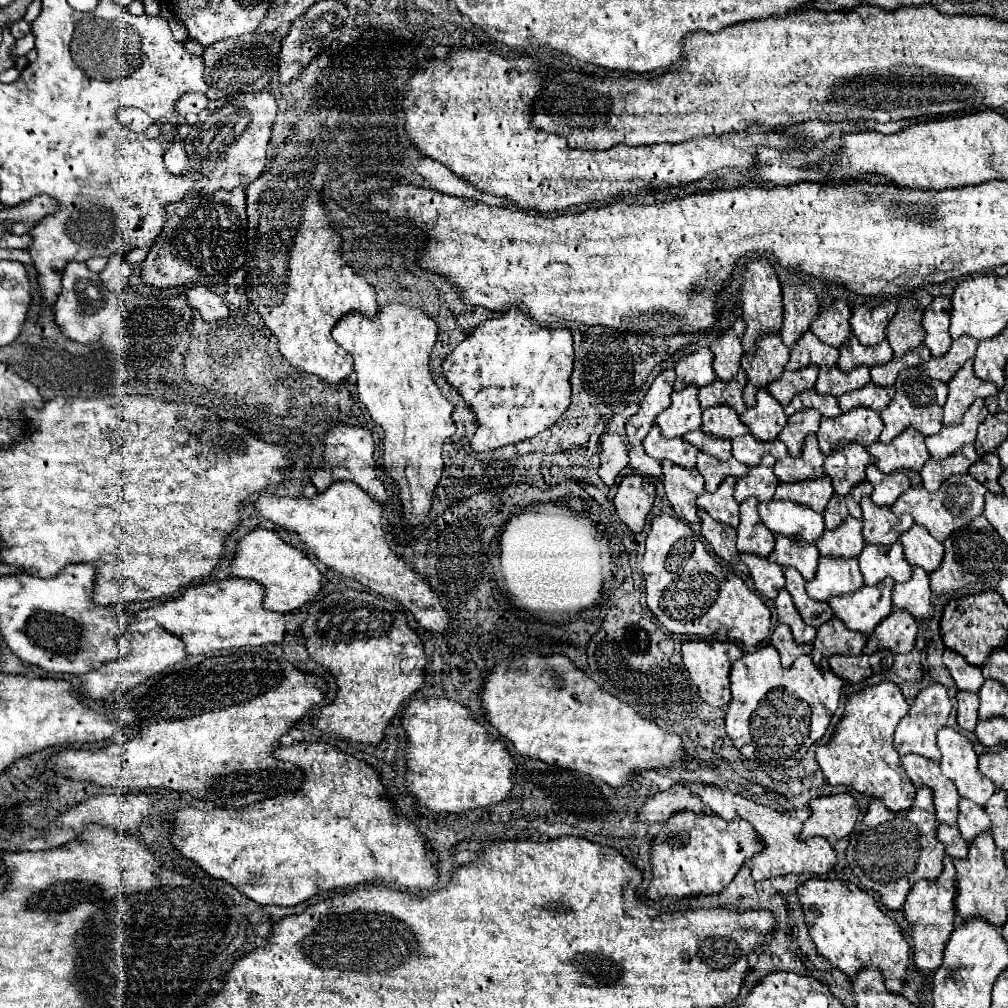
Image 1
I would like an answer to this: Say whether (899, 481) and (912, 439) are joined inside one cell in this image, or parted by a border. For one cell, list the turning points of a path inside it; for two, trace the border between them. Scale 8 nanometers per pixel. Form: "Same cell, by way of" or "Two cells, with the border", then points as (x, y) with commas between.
Two cells, with the border (873, 463), (878, 467), (878, 470), (881, 470), (886, 474), (897, 472), (900, 468), (909, 468), (910, 470), (915, 470), (916, 472), (919, 472)

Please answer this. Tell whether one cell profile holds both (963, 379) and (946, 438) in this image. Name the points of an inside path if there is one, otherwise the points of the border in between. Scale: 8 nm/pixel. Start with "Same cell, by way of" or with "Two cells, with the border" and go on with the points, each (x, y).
Two cells, with the border (943, 425), (949, 426), (957, 424), (962, 419), (962, 416), (965, 415), (966, 410), (970, 407), (970, 404), (974, 403), (974, 400), (985, 399)

